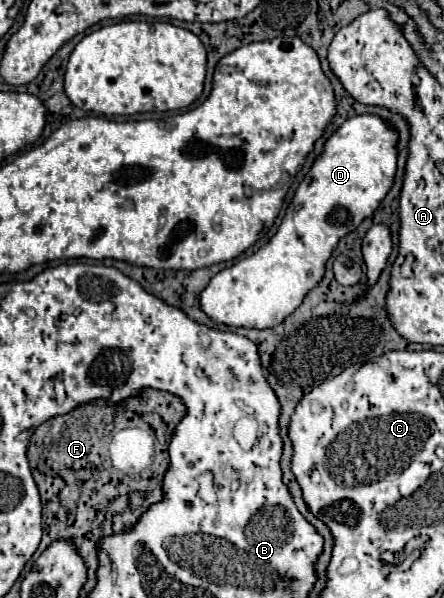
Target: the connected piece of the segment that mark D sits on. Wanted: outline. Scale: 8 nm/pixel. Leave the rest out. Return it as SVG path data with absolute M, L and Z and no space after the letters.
M376 115L346 119L326 139L322 153L298 185L276 235L250 257L216 273L200 291L200 309L212 321L230 327L280 325L322 279L324 263L340 237L370 217L388 193L396 173L396 139L396 131Z

